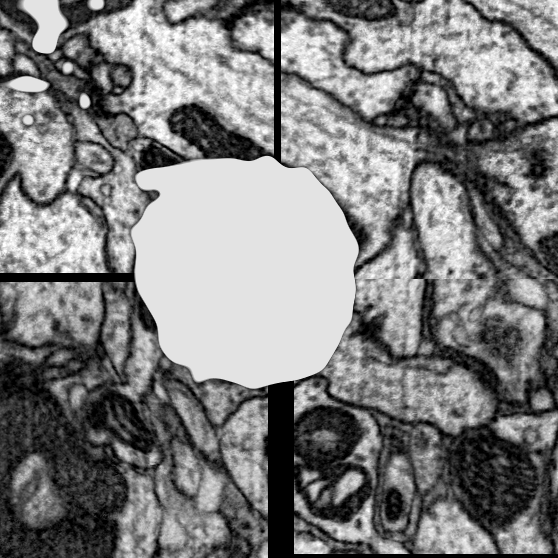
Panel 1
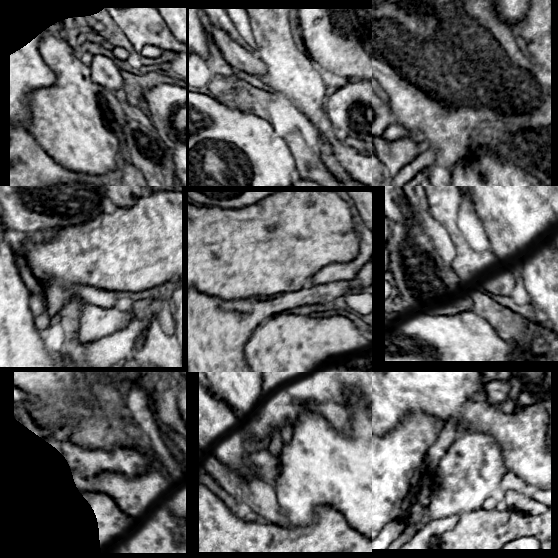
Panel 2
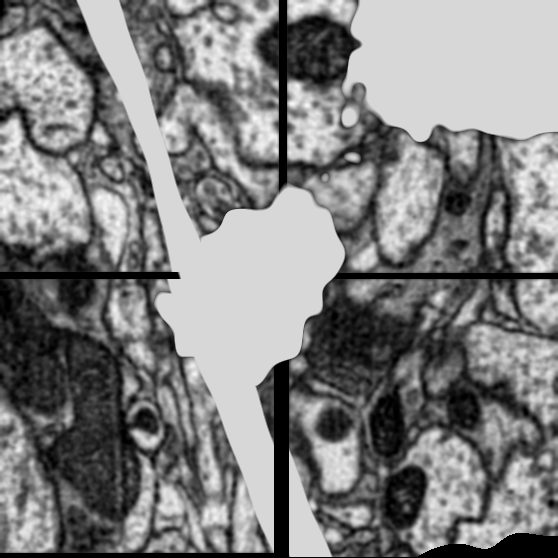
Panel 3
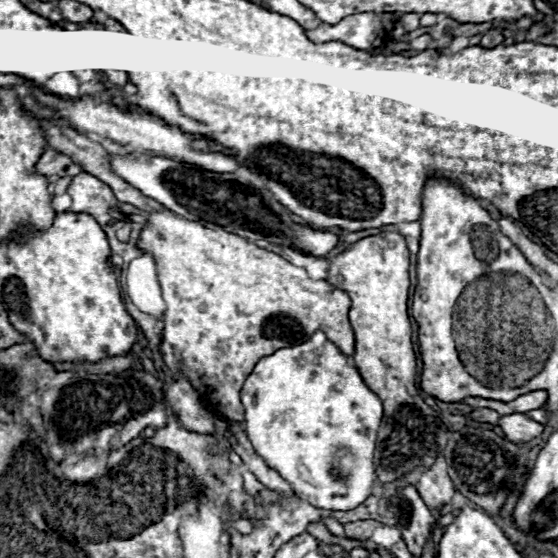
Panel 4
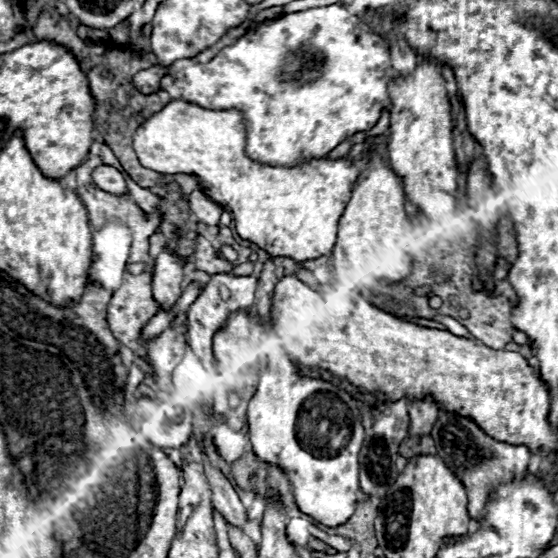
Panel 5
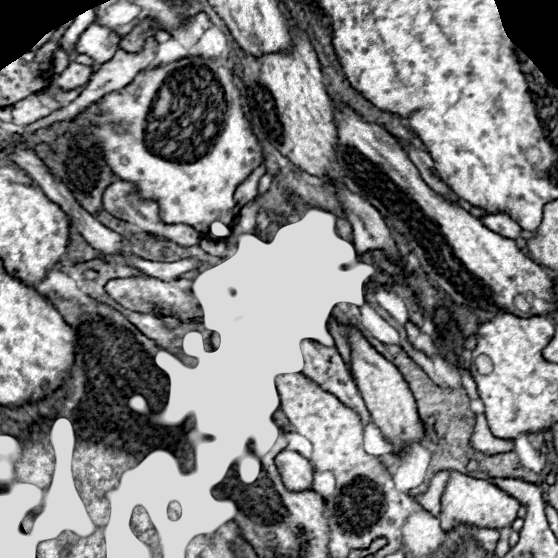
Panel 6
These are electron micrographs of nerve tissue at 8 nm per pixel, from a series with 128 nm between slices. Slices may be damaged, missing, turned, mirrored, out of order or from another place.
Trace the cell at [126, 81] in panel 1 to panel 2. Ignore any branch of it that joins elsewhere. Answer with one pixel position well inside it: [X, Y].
[496, 391]

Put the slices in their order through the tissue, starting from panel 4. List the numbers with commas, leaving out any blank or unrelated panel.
4, 1, 2, 5, 3, 6

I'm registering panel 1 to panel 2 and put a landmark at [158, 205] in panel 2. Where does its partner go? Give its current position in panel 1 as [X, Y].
[400, 407]

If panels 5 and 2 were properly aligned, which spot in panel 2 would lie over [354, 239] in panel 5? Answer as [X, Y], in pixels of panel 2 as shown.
[237, 366]

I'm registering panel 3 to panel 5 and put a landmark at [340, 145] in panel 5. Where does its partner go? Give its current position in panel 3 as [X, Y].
[369, 135]

